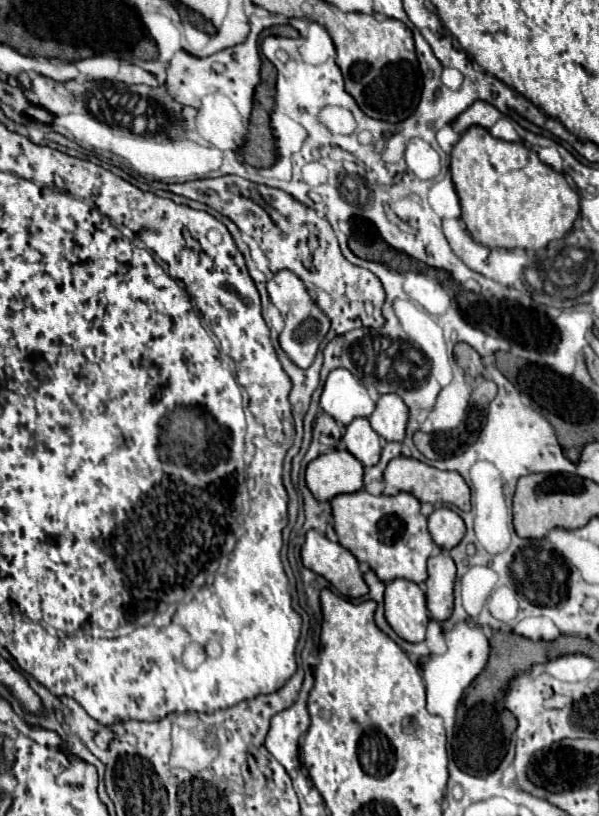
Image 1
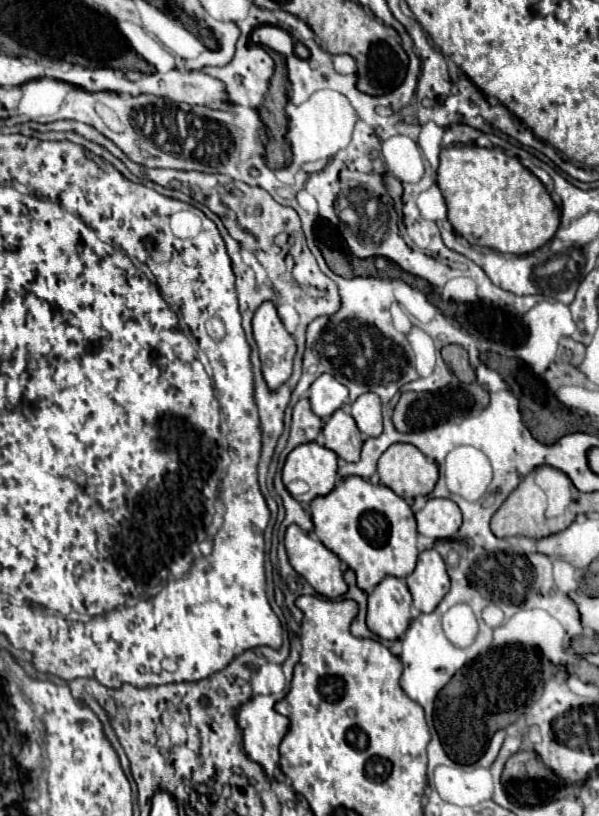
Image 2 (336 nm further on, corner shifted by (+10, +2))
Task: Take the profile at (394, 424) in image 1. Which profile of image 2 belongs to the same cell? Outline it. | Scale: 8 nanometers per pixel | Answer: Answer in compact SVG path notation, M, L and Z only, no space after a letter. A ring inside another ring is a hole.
M367 392L361 394L353 404L351 404L351 416L355 418L359 430L367 438L377 438L383 432L383 422L381 422L381 400L377 394Z

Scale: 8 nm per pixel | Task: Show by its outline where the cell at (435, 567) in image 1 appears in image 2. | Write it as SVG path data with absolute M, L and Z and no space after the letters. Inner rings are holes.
M423 550L417 558L417 568L407 578L413 606L421 612L433 612L449 592L449 576L445 562L437 550Z

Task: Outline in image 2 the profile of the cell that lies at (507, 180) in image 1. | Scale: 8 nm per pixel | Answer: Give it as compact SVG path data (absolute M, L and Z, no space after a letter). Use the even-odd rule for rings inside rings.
M475 144L443 148L437 186L447 202L453 230L471 244L503 254L529 254L549 242L559 228L561 212L543 182L501 148L481 148Z

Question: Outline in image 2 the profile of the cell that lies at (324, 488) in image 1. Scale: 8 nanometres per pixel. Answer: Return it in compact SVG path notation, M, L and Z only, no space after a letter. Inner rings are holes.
M317 442L297 446L283 466L285 486L295 480L309 486L305 494L295 496L299 502L311 502L317 496L329 494L337 484L337 454Z

